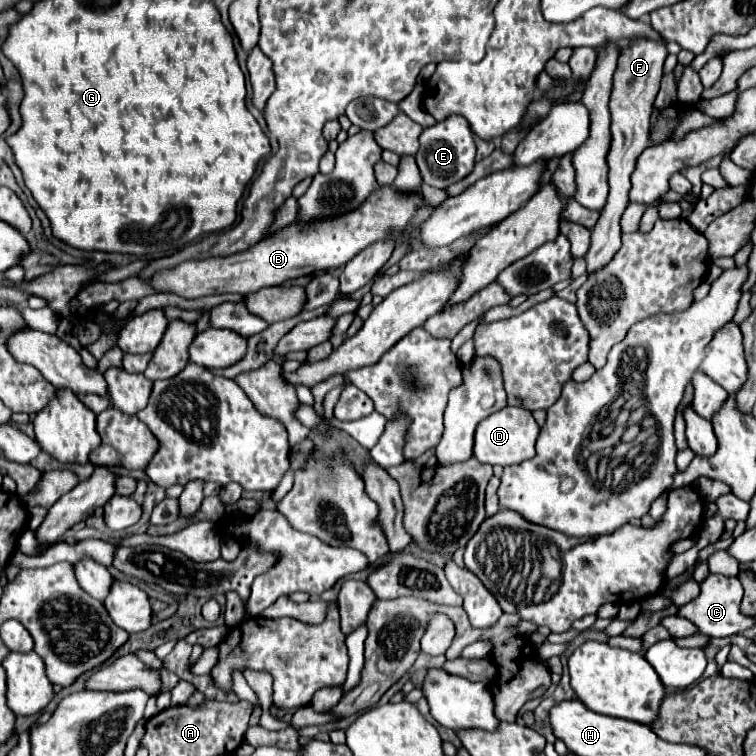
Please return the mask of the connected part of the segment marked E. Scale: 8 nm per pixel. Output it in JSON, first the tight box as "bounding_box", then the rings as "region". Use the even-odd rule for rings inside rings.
{"bounding_box":[417,116,475,188],"region":[[[449,116],[435,126],[429,126],[419,136],[421,148],[417,152],[417,166],[421,170],[423,182],[435,188],[447,188],[449,184],[465,178],[475,164],[475,136],[463,116]]]}

